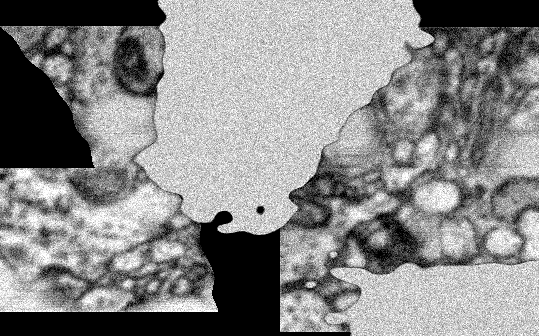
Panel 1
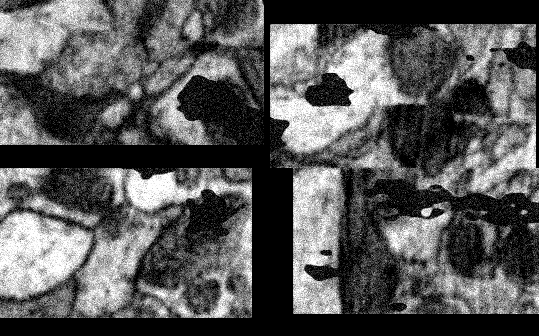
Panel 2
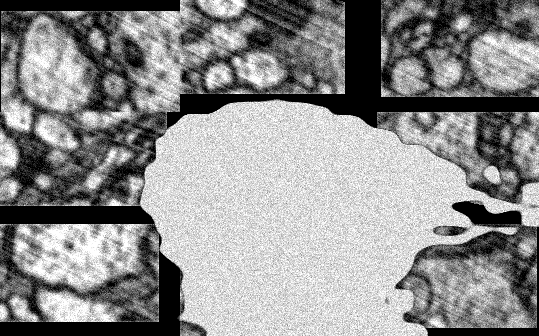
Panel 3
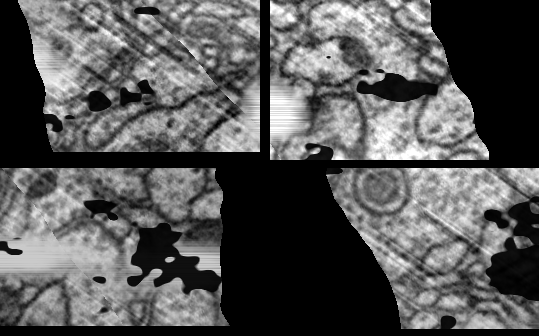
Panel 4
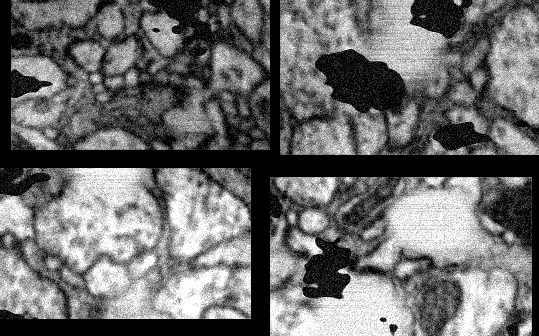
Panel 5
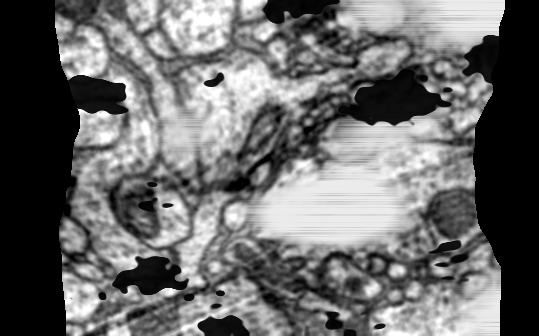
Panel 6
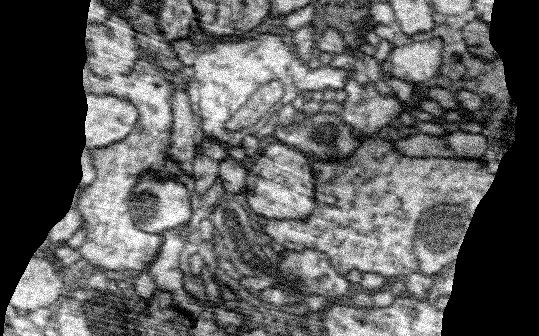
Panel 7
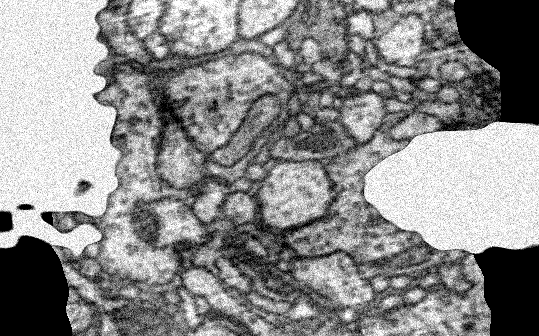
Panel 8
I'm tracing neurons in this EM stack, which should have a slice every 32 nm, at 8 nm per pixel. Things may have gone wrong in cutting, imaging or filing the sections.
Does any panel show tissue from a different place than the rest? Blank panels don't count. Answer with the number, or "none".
2

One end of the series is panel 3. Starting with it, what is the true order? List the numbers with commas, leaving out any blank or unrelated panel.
3, 6, 1, 7, 5, 8, 4

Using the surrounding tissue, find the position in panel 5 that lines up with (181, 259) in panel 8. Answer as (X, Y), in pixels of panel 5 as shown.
(370, 267)

